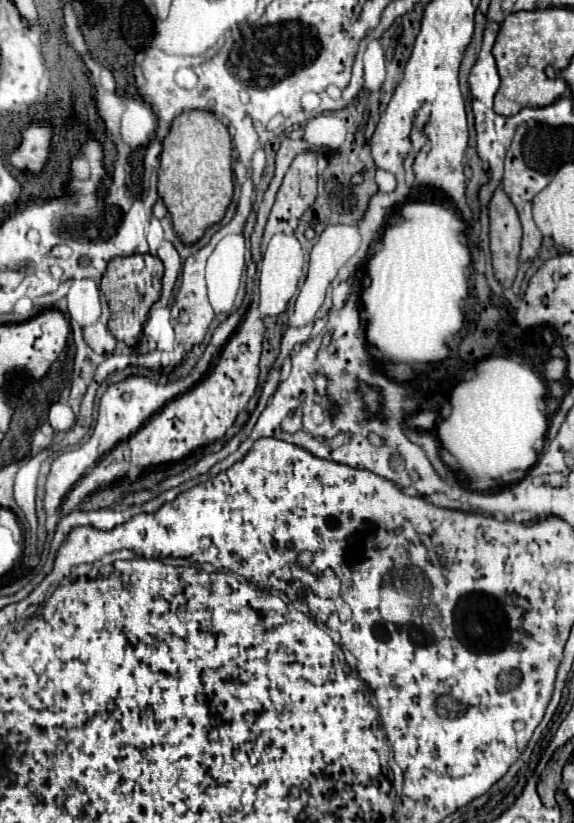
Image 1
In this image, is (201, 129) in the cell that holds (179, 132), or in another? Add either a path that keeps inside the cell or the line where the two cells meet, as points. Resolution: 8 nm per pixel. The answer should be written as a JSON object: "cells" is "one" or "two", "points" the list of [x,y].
{"cells":"one","points":[[190,129]]}

